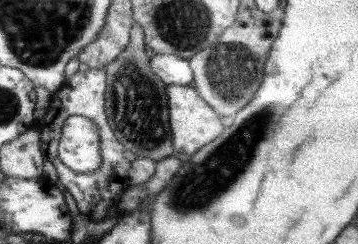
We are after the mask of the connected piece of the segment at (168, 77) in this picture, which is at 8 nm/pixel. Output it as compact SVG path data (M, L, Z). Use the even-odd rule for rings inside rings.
M156 54L149 58L151 72L159 76L168 86L187 86L194 80L194 71L191 70L189 59L175 54Z

